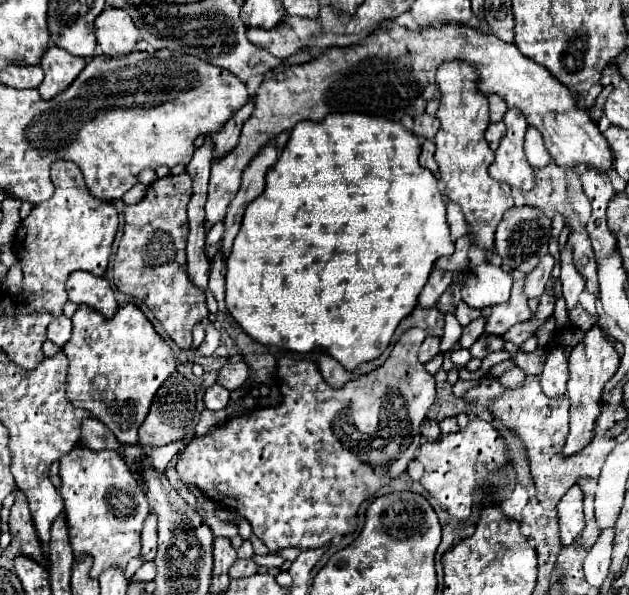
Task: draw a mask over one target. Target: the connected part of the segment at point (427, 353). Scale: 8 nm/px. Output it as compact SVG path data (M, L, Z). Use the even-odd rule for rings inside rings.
M427 336L421 344L421 350L419 350L419 360L425 364L427 360L431 360L437 352L439 352L439 346L441 346L441 338L435 338L435 336Z

